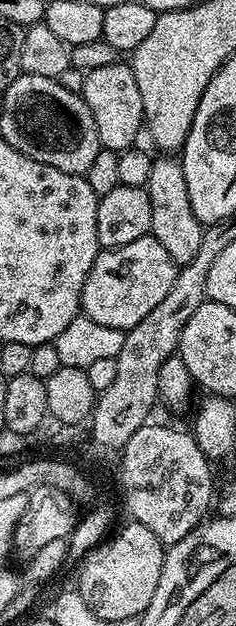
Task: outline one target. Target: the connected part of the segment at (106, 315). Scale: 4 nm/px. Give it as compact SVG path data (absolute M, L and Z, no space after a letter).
M151 235L127 247L101 249L83 283L80 312L106 327L131 329L166 298L178 270L171 255Z

